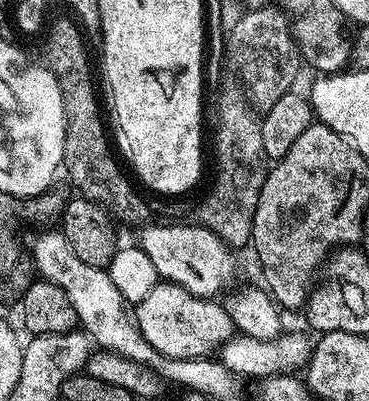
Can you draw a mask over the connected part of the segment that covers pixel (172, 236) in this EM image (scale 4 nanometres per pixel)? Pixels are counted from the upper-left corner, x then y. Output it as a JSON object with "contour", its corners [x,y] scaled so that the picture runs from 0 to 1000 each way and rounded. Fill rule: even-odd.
{"contour":[[[453,556],[444,566],[409,564],[385,569],[382,613],[423,663],[434,698],[491,711],[528,736],[591,738],[604,696],[626,686],[629,628],[615,608],[547,561],[493,566],[485,556]]]}

